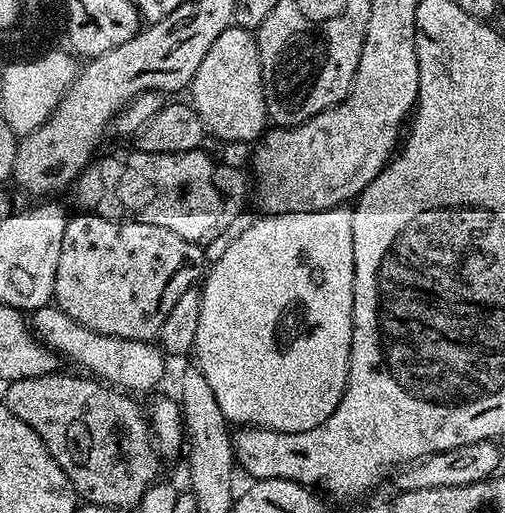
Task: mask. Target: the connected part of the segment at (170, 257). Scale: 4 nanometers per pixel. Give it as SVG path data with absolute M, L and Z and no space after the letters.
M77 213L68 220L63 233L53 299L67 317L79 321L79 325L87 325L87 329L95 333L153 341L160 336L163 321L167 321L167 313L171 313L175 301L179 301L179 297L183 297L183 293L202 278L207 259L205 263L205 255L201 251L204 251L202 244L187 241L179 237L179 233L171 233L171 229L163 229L159 225Z

